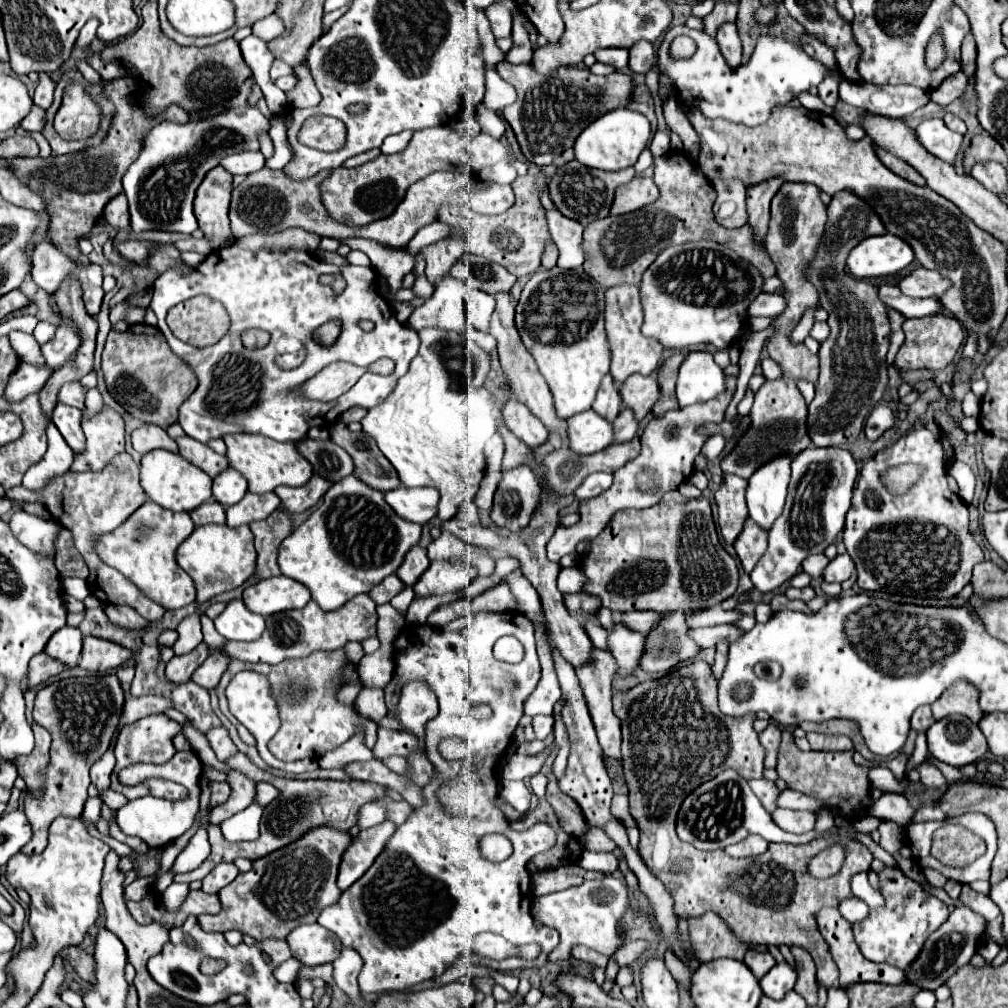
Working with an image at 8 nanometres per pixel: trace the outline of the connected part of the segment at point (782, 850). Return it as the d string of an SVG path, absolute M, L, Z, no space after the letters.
M695 659L693 663L681 665L661 679L645 681L635 685L629 691L613 691L613 713L621 719L623 729L623 771L625 781L629 787L629 813L637 819L639 831L641 831L641 843L639 843L639 855L643 863L655 873L655 877L667 887L671 893L675 905L677 919L691 919L701 917L707 911L717 913L733 931L733 935L751 945L797 945L811 953L815 967L817 967L817 983L825 989L839 987L839 973L837 965L831 959L831 953L827 949L827 943L823 941L815 913L823 907L839 907L839 903L847 897L853 897L849 881L853 873L869 871L869 865L873 861L871 851L857 843L843 839L847 847L847 857L841 867L841 871L827 879L827 881L815 881L807 873L807 861L819 853L819 849L825 849L825 845L833 843L837 835L817 837L811 843L805 845L789 845L789 843L769 843L769 849L757 857L747 859L733 859L725 855L723 851L699 851L693 845L687 845L679 841L675 833L675 817L679 811L679 805L683 803L683 797L687 797L691 791L695 791L701 783L717 777L719 773L727 769L735 769L745 779L761 779L763 777L763 761L765 761L765 749L761 747L757 739L757 731L753 729L755 713L747 713L745 719L733 719L719 711L717 707L717 681L711 673L711 667L705 661Z

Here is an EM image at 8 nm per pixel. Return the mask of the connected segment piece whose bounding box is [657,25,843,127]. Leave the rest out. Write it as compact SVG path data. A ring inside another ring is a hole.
M687 25L671 27L665 33L665 39L657 51L657 67L677 87L675 95L679 97L681 107L689 105L699 109L703 117L727 119L735 123L745 123L749 127L765 123L771 117L773 107L787 105L799 93L817 87L827 75L835 75L839 81L843 79L837 71L829 71L823 63L809 57L801 47L795 47L793 43L781 37L769 37L769 35L759 37L759 43L749 63L733 69L725 63L715 37L707 35L705 31L689 29ZM677 35L689 35L697 43L697 51L691 59L675 61L669 57L669 45Z

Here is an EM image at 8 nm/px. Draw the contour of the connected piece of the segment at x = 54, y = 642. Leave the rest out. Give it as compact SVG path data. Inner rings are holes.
M65 625L63 629L59 629L59 633L55 633L55 637L51 637L51 641L47 641L45 653L67 667L75 667L81 655L81 643L81 631L77 627Z

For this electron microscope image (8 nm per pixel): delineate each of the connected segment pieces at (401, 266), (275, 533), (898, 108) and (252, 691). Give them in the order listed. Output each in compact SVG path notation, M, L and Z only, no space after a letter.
M343 239L343 243L351 249L367 253L367 257L371 259L371 267L387 279L393 291L401 289L403 275L411 273L415 267L415 255L409 253L407 247L391 249L389 245L381 245L371 239Z
M279 507L267 519L249 525L255 535L255 549L257 549L257 575L267 579L271 575L279 575L277 565L277 549L281 541L291 535L291 519Z
M849 83L839 85L839 97L863 111L903 119L931 101L931 93L915 85L871 85Z
M241 671L237 673L229 687L227 687L227 701L229 701L229 709L233 715L237 715L237 719L241 723L247 723L247 729L253 733L253 737L257 739L257 747L261 747L261 759L273 767L273 755L267 755L267 741L273 737L273 733L279 729L279 711L277 711L277 701L271 695L271 683L267 681L267 677L263 677L261 673L255 671Z

